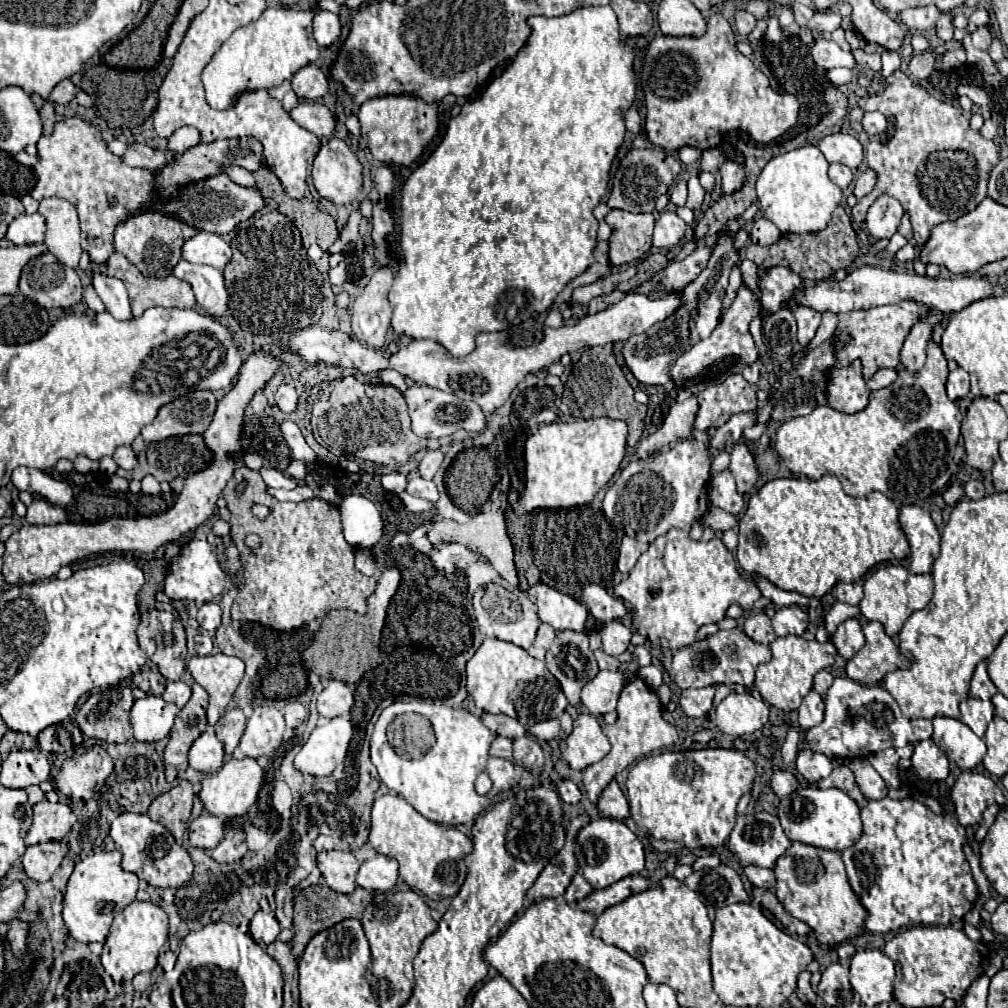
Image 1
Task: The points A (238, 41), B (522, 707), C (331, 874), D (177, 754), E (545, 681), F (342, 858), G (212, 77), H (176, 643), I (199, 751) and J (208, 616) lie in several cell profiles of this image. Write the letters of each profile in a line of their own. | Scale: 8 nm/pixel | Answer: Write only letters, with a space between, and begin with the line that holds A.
A G
B E
C F
D
H
I
J

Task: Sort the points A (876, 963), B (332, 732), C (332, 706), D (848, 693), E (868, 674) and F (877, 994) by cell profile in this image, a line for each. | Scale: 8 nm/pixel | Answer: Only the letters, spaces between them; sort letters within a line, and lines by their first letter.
A F
B
C
D
E

